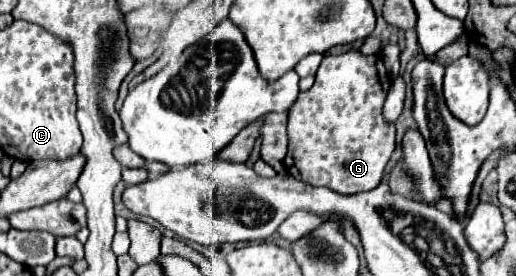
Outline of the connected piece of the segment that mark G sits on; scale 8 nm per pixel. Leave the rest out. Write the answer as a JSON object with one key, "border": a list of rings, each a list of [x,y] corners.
{"border":[[[348,50],[340,56],[324,54],[314,86],[300,92],[298,102],[288,114],[288,154],[284,158],[286,172],[306,184],[326,186],[338,194],[356,194],[378,186],[378,182],[384,178],[386,162],[396,146],[394,124],[388,124],[382,118],[382,104],[386,100],[390,82],[392,80],[380,54],[366,56],[360,50]]]}

